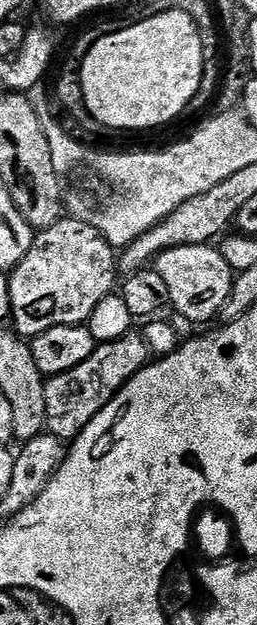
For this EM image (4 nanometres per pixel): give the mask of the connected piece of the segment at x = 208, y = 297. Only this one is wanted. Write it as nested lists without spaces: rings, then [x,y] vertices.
[[[210,244],[172,248],[154,259],[152,269],[168,288],[172,310],[174,306],[175,312],[190,322],[210,322],[214,317],[217,319],[232,292],[236,277],[236,271],[230,267],[228,260],[224,260],[221,249]]]

